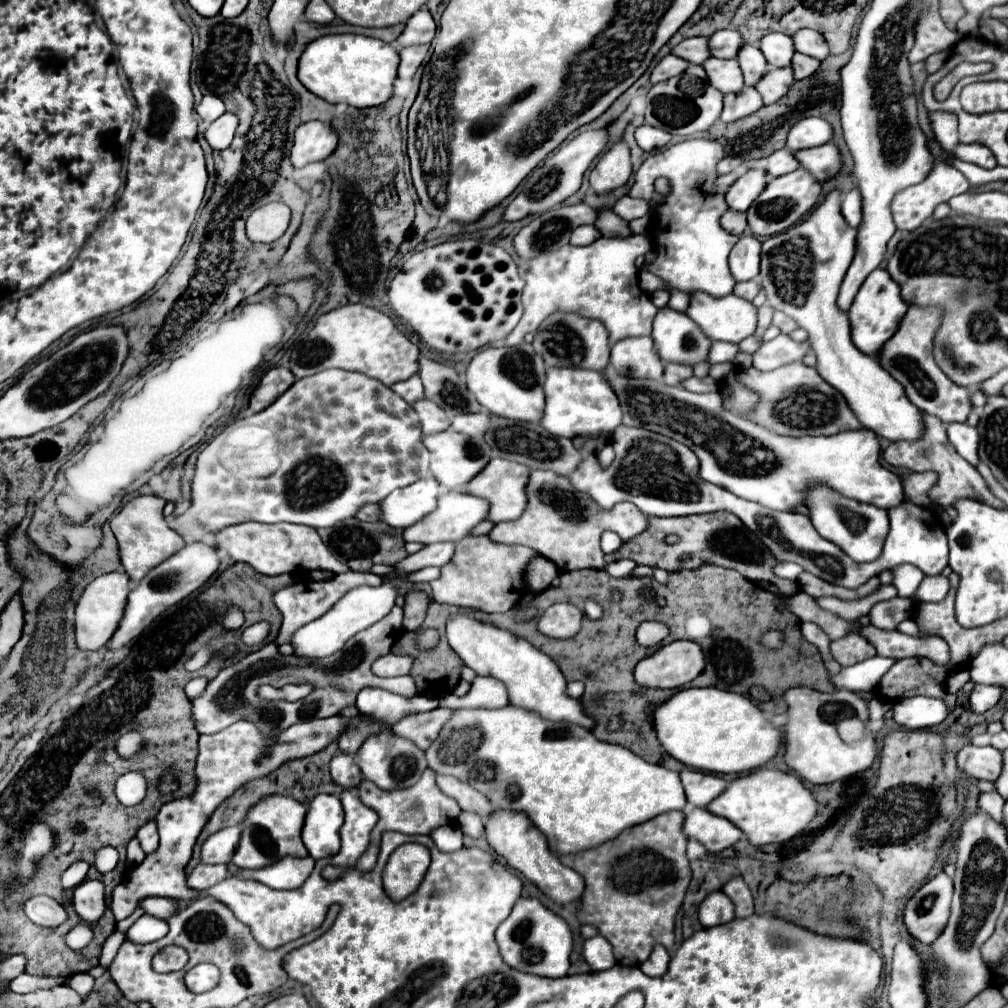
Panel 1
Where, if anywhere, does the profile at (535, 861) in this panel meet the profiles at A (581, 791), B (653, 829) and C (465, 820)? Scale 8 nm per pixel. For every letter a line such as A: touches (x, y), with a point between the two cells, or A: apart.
A: touches (533, 823)
B: touches (576, 872)
C: touches (483, 829)

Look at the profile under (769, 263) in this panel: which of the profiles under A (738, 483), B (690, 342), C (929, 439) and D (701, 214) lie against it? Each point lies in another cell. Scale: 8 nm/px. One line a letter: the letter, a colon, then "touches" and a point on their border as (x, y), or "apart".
A: touches (872, 430)
B: apart
C: touches (914, 439)
D: apart

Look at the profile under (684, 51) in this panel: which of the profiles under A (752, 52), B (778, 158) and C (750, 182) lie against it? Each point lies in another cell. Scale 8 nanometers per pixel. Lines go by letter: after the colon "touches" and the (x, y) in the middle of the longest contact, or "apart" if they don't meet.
A: apart
B: apart
C: apart

